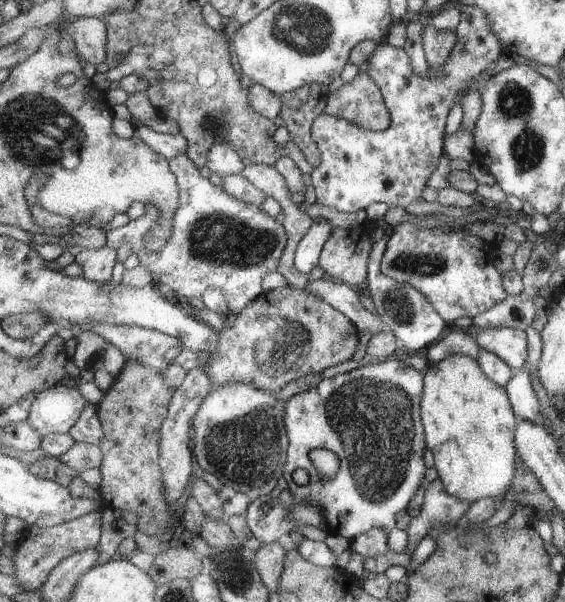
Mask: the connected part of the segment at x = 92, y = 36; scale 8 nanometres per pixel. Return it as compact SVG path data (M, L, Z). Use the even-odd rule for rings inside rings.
M79 17L65 20L61 25L74 40L77 54L84 61L96 66L107 63L108 26L97 17Z

